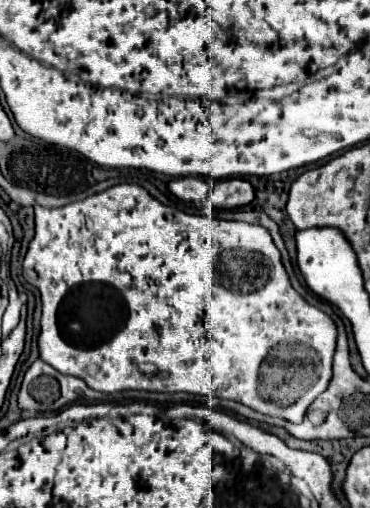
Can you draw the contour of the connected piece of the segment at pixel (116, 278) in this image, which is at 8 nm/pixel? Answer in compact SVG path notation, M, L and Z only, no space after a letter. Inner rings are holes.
M131 183L115 185L83 201L75 201L75 203L69 203L57 209L35 205L35 237L29 243L27 255L23 259L23 277L27 279L27 283L39 289L41 303L43 303L41 333L37 339L39 359L49 363L63 375L83 379L95 391L119 393L127 389L143 389L143 391L167 391L167 393L185 391L185 393L217 395L221 399L243 403L263 415L273 415L273 417L287 419L291 423L299 423L303 421L311 401L315 401L315 397L319 397L331 381L331 363L333 363L333 353L335 353L337 327L327 313L309 305L291 287L287 271L281 263L281 253L275 247L269 231L265 227L249 225L241 221L219 219L213 216L187 215L175 207L167 207L159 203L141 185L131 185ZM311 383L313 383L313 397L309 395L303 397L305 391L311 389Z

